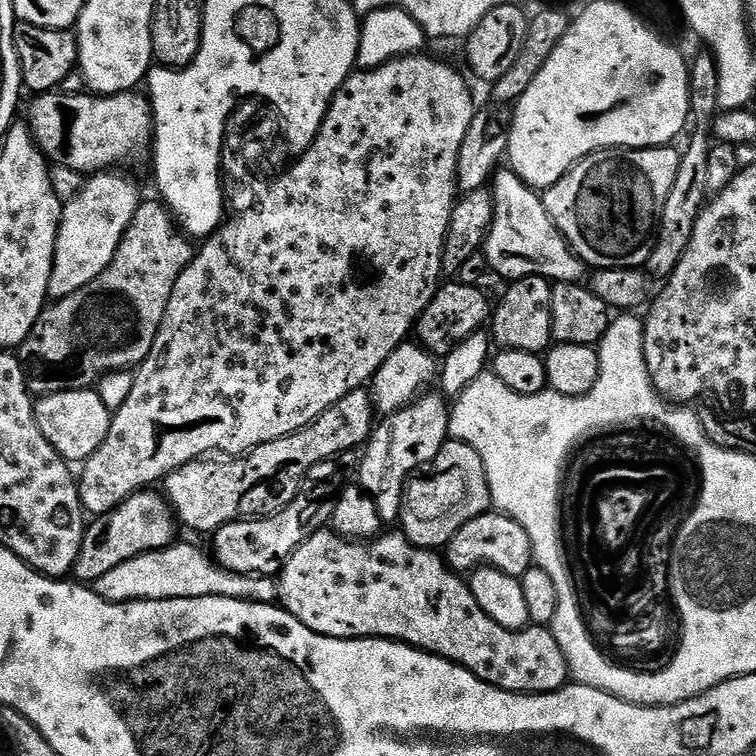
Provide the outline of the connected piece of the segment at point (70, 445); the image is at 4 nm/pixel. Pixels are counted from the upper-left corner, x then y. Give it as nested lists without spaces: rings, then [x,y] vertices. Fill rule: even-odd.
[[[83,388],[73,392],[59,392],[54,396],[41,396],[35,401],[36,421],[46,434],[50,446],[58,450],[60,457],[69,462],[89,460],[106,442],[106,434],[112,425],[114,412],[102,402],[96,390]]]

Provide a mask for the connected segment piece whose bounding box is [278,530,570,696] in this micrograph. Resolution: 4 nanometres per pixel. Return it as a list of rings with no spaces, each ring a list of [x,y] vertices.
[[[332,530],[315,532],[302,546],[298,546],[298,550],[294,550],[294,554],[290,554],[278,573],[279,607],[314,630],[314,634],[339,640],[371,638],[409,644],[411,648],[420,648],[431,656],[461,664],[482,682],[507,692],[543,696],[546,692],[557,692],[569,683],[568,663],[551,627],[529,626],[520,632],[511,632],[498,626],[498,622],[494,622],[494,618],[478,606],[478,598],[474,598],[468,589],[468,580],[461,573],[453,572],[439,551],[414,546],[400,530],[388,532],[369,544],[351,544],[350,541],[337,536]]]

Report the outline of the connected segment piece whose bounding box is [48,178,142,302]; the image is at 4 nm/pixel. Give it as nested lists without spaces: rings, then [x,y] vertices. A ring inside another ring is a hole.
[[[108,178],[89,179],[81,188],[79,195],[64,204],[64,218],[60,224],[54,266],[48,287],[49,297],[53,301],[65,300],[67,296],[82,290],[87,284],[93,284],[104,273],[106,266],[110,266],[122,238],[128,233],[128,227],[132,225],[132,220],[140,208],[142,197],[136,193],[136,188],[130,181],[104,179]]]

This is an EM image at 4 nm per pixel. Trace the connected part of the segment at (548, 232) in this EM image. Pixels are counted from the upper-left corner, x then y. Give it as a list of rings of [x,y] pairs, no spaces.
[[[508,166],[501,167],[492,177],[490,191],[494,202],[494,218],[482,249],[489,269],[495,275],[497,272],[505,276],[508,282],[527,276],[541,276],[553,282],[567,281],[568,263],[574,260],[574,253],[558,226],[554,226],[541,193],[522,183]]]

